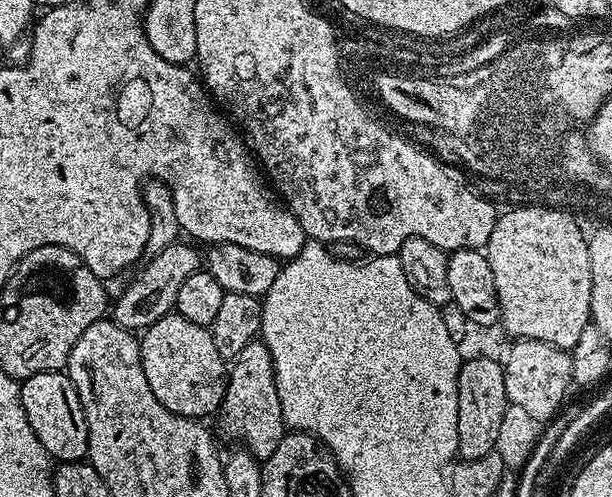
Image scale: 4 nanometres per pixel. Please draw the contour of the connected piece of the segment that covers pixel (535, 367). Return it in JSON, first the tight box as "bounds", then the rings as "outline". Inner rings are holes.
{"bounds":[503,340,573,422],"outline":[[[516,340],[513,348],[508,352],[508,360],[503,361],[504,377],[506,378],[506,394],[509,404],[522,406],[531,417],[548,422],[557,415],[560,403],[564,400],[564,395],[568,392],[568,387],[573,387],[572,378],[572,357],[565,349],[555,348],[546,342],[537,340]]]}

